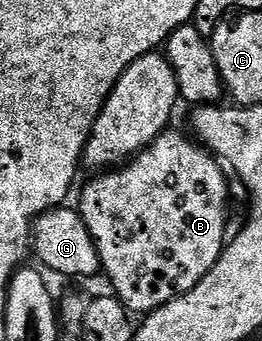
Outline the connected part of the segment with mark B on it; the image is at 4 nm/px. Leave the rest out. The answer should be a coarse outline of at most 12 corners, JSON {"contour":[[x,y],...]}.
{"contour":[[166,131],[81,193],[133,315],[209,274],[226,170]]}

